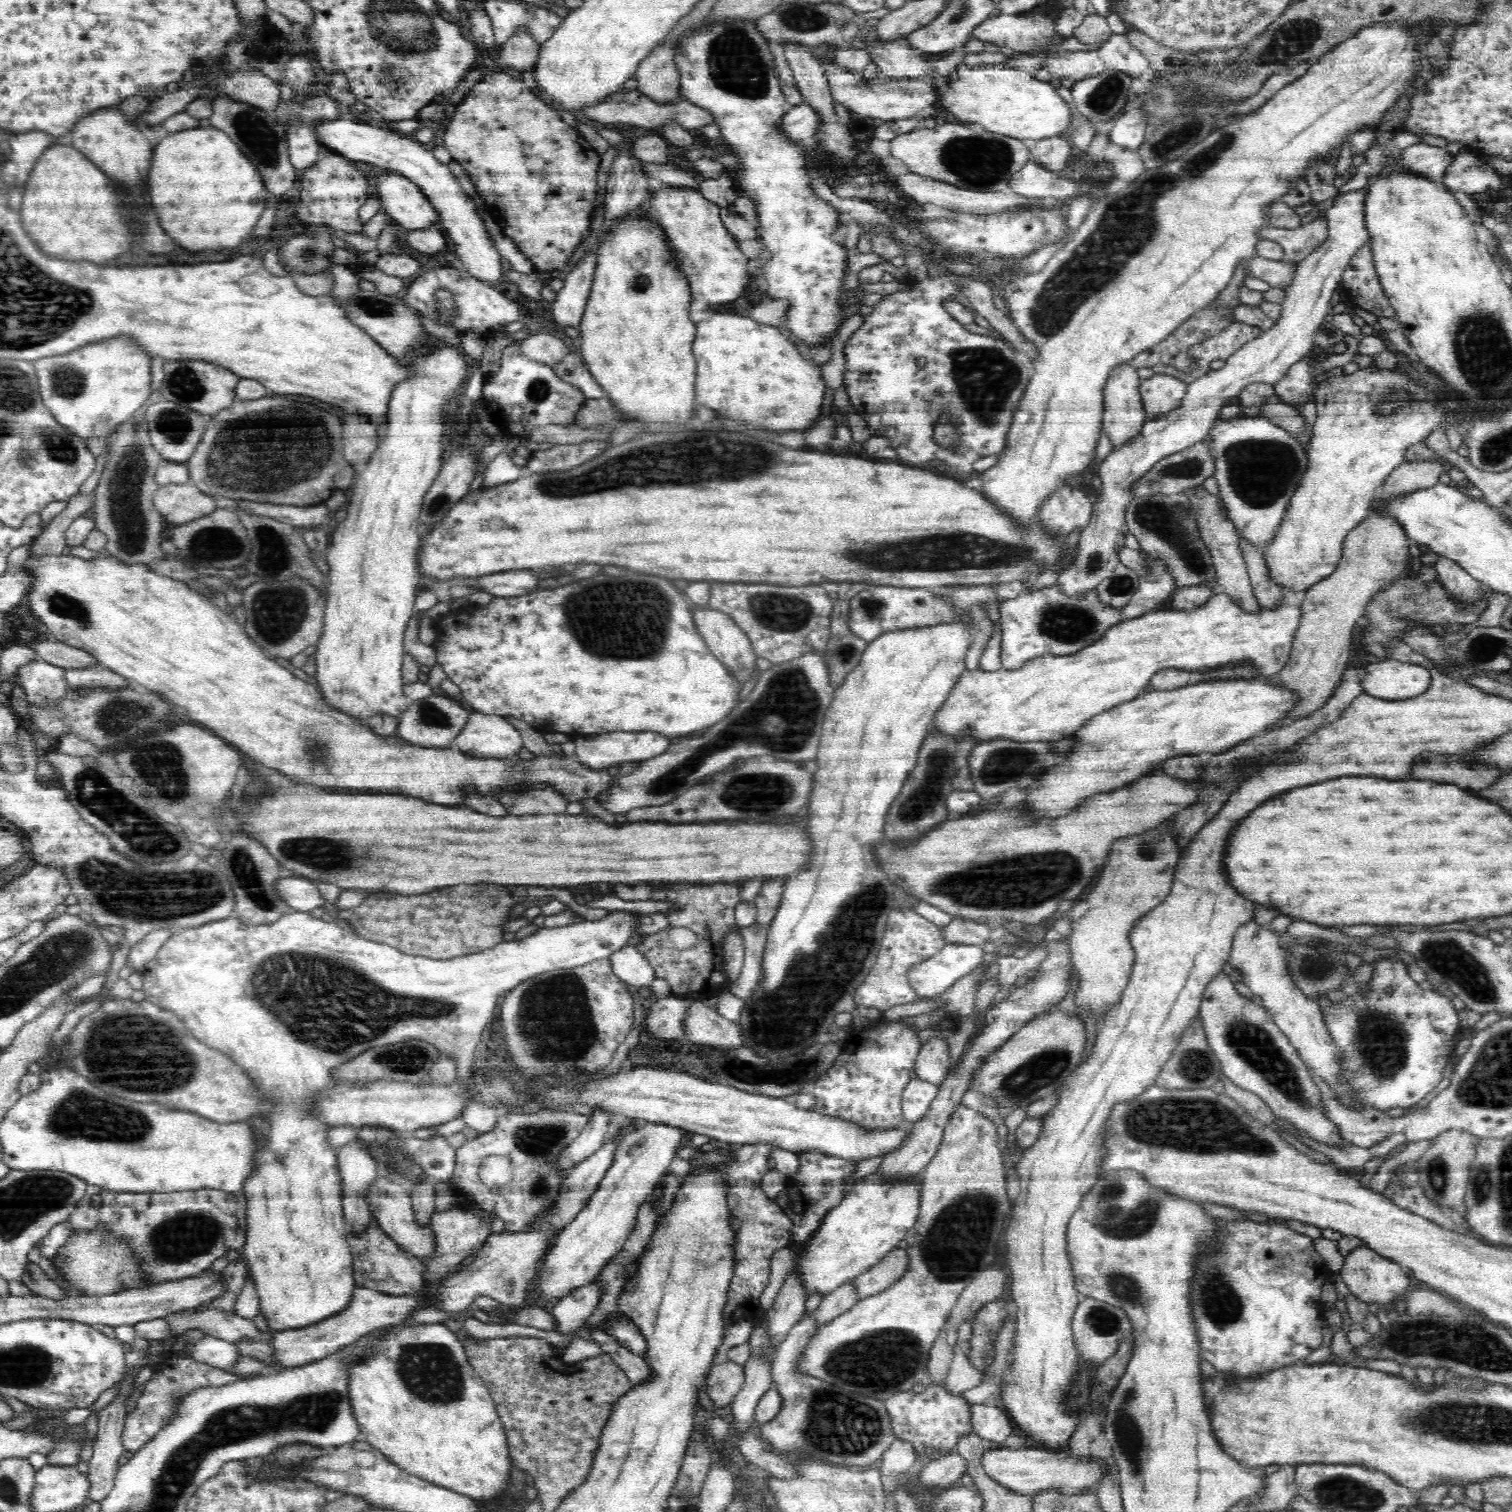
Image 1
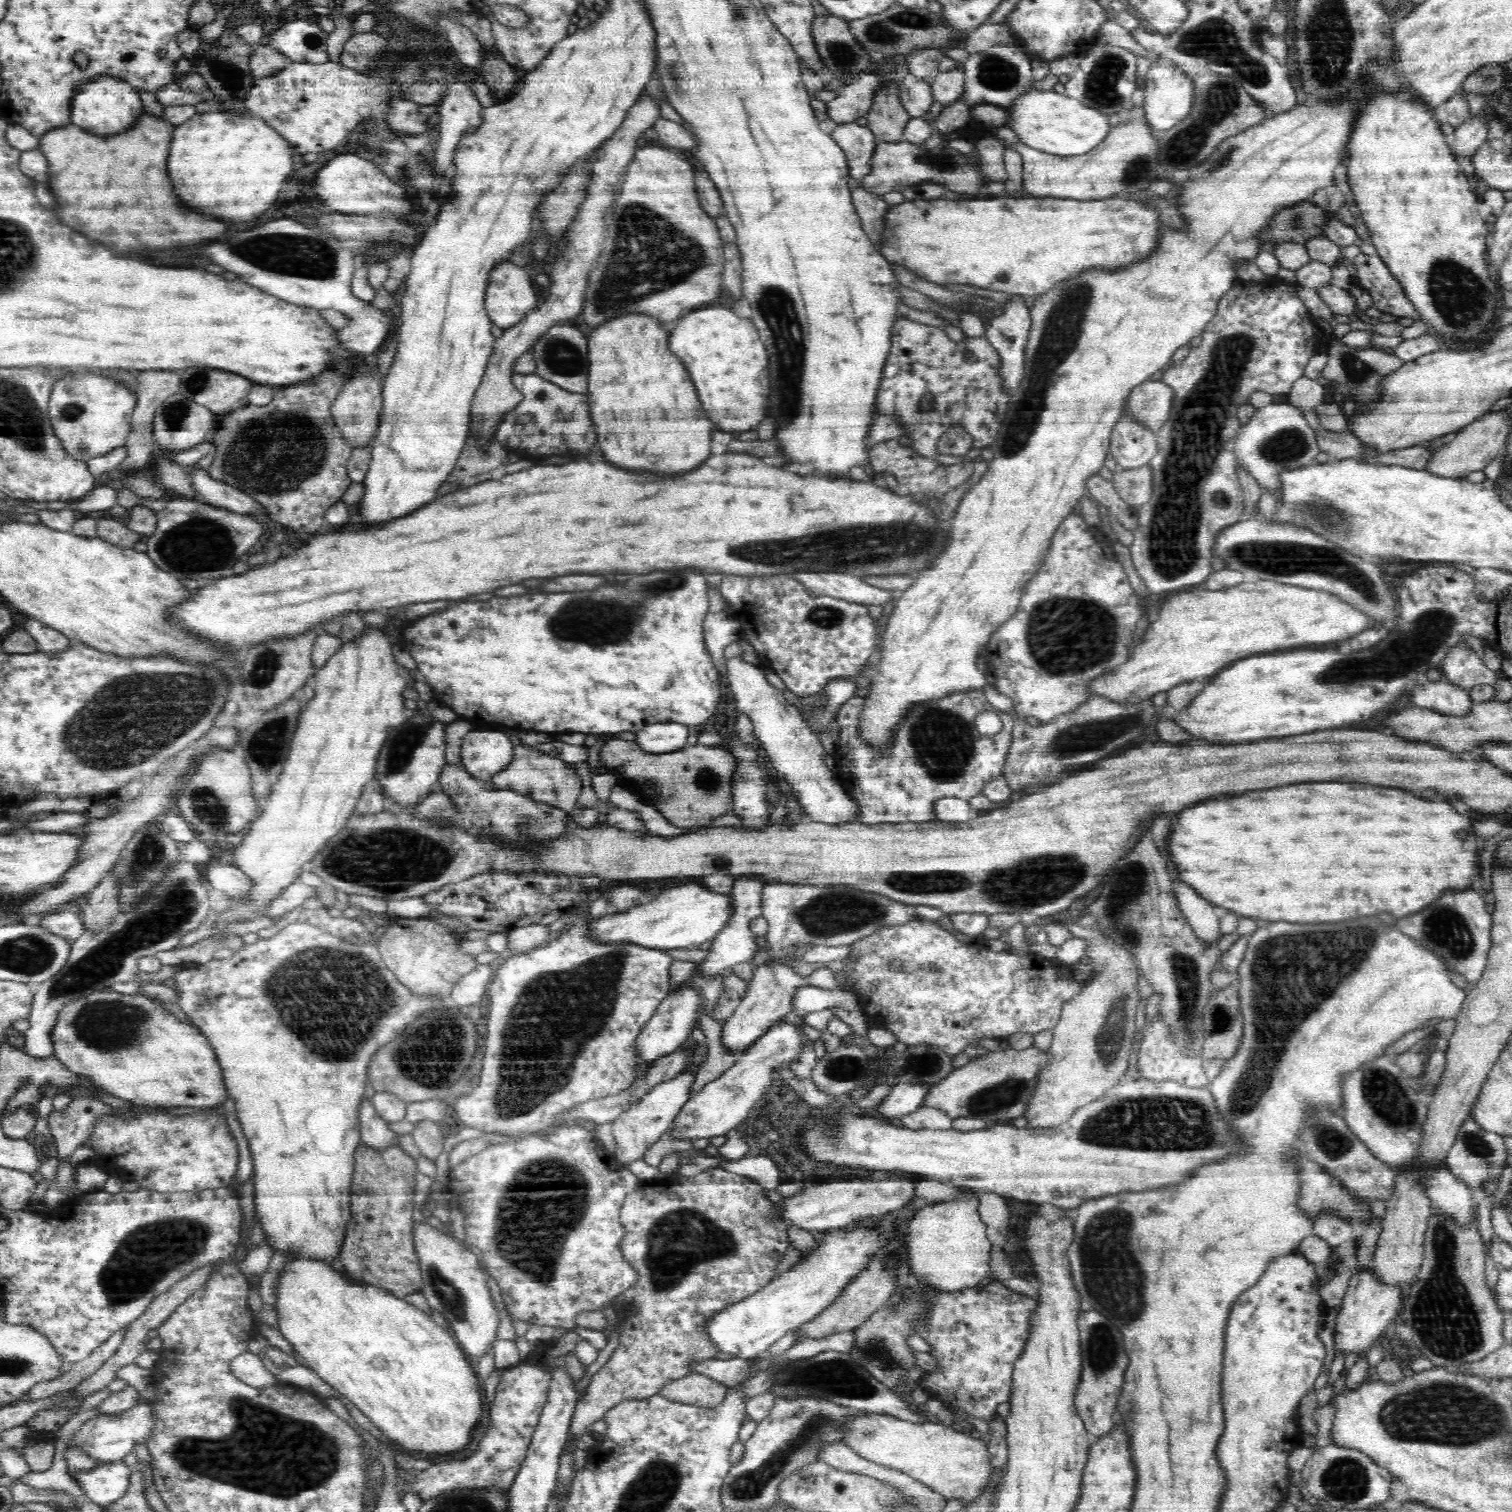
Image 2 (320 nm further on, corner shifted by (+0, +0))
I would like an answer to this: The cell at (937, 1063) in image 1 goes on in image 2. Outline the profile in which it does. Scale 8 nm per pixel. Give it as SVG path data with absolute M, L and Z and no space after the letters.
M896 1084L882 1104L878 1104L874 1110L883 1119L898 1121L905 1113L914 1112L922 1107L926 1094L930 1092L932 1084Z

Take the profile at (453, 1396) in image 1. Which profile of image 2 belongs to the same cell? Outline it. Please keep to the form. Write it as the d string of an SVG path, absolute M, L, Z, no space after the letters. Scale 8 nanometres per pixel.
M302 1258L294 1261L288 1266L287 1270L279 1273L279 1280L276 1286L276 1303L275 1309L278 1319L276 1326L282 1336L290 1342L293 1350L298 1353L298 1364L306 1364L312 1368L320 1378L325 1382L334 1386L340 1394L344 1394L348 1400L352 1400L390 1440L394 1440L396 1444L400 1444L402 1448L410 1448L410 1450L424 1450L424 1452L434 1452L434 1454L448 1454L448 1452L462 1452L468 1448L472 1434L478 1426L478 1420L482 1418L484 1410L482 1410L482 1398L480 1398L480 1387L478 1386L477 1374L472 1372L462 1345L455 1339L455 1335L447 1328L440 1327L430 1315L424 1313L420 1308L414 1307L412 1302L409 1302L402 1297L396 1298L392 1294L388 1294L386 1290L372 1286L361 1286L360 1283L353 1282L348 1278L348 1275L342 1275L340 1271L334 1268L328 1268L324 1263L318 1263L310 1258Z

